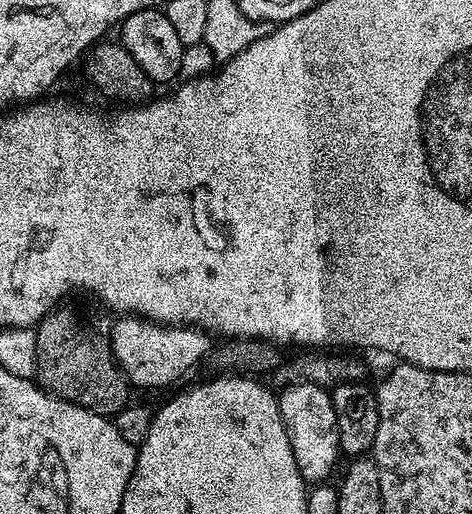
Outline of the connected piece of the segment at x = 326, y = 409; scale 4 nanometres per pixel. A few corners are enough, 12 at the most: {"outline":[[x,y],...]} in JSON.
{"outline":[[293,383],[278,408],[307,484],[340,460],[325,387]]}

